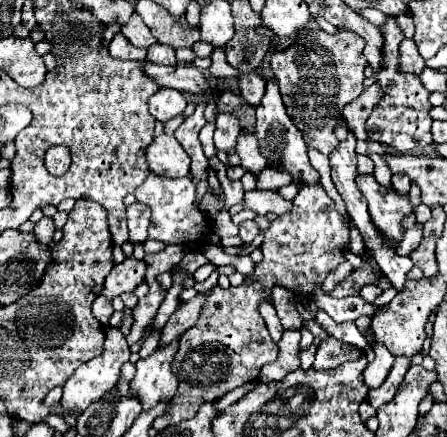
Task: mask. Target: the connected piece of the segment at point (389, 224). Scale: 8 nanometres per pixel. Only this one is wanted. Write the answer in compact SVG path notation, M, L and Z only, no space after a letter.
M360 174L356 176L356 186L368 200L368 210L372 220L376 222L378 230L392 240L392 246L398 246L402 238L400 220L412 212L410 200L398 196L394 190L382 188L374 174Z

